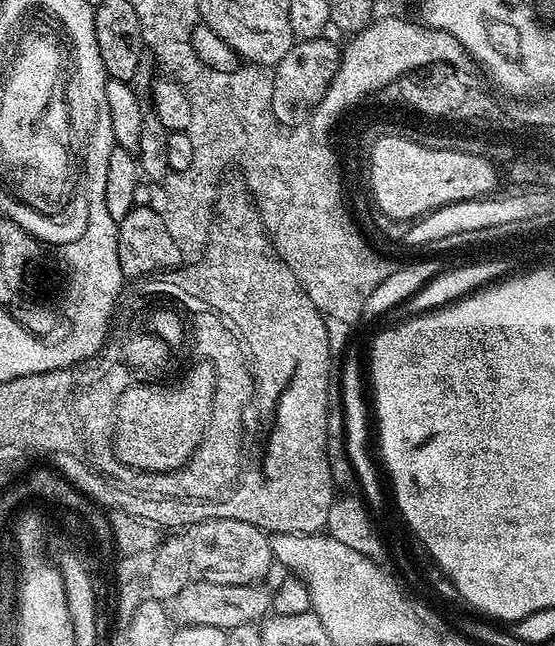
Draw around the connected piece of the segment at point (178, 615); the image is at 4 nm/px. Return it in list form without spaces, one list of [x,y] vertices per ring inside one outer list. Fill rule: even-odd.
[[[197,579],[186,585],[170,602],[170,617],[176,626],[214,626],[215,628],[237,628],[247,624],[256,624],[263,621],[272,612],[273,589],[267,588],[267,583],[257,582],[255,584],[243,584],[242,586],[226,586],[215,584],[209,580]]]

